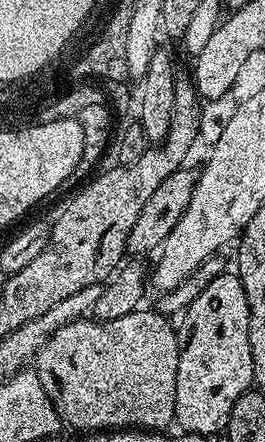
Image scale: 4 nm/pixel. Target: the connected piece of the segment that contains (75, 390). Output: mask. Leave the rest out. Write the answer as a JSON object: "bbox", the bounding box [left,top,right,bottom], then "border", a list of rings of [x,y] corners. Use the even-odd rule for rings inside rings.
{"bbox":[37,308,180,426],"border":[[[139,308],[128,316],[99,322],[84,320],[84,336],[80,344],[68,344],[68,362],[58,362],[54,378],[48,382],[48,370],[37,370],[40,384],[46,382],[44,392],[50,390],[48,400],[58,402],[56,412],[69,426],[166,426],[174,422],[176,404],[176,368],[180,334],[167,315],[157,309]]]}

